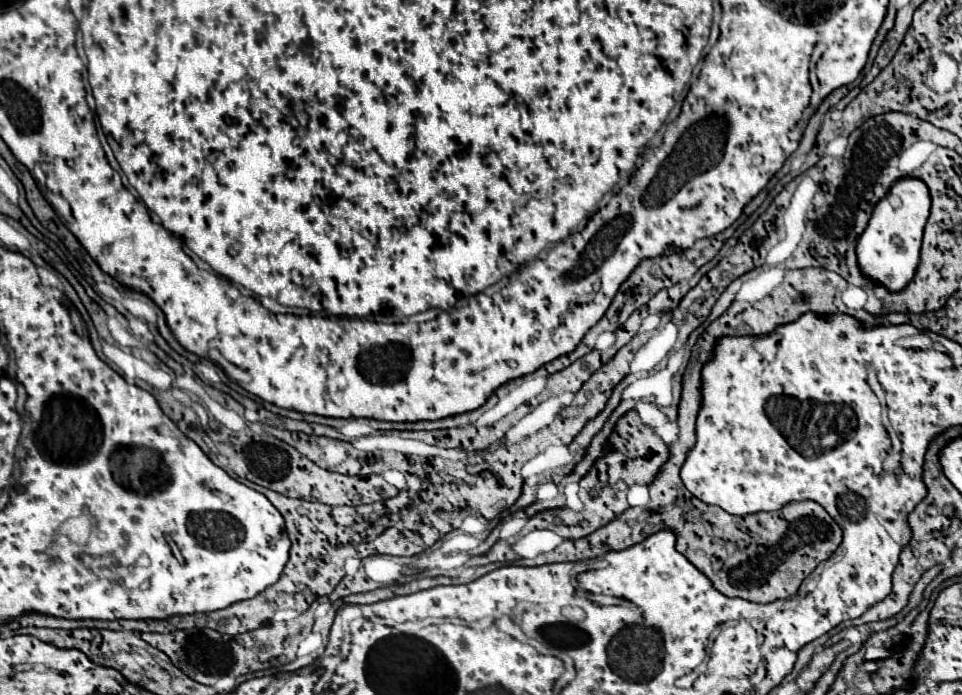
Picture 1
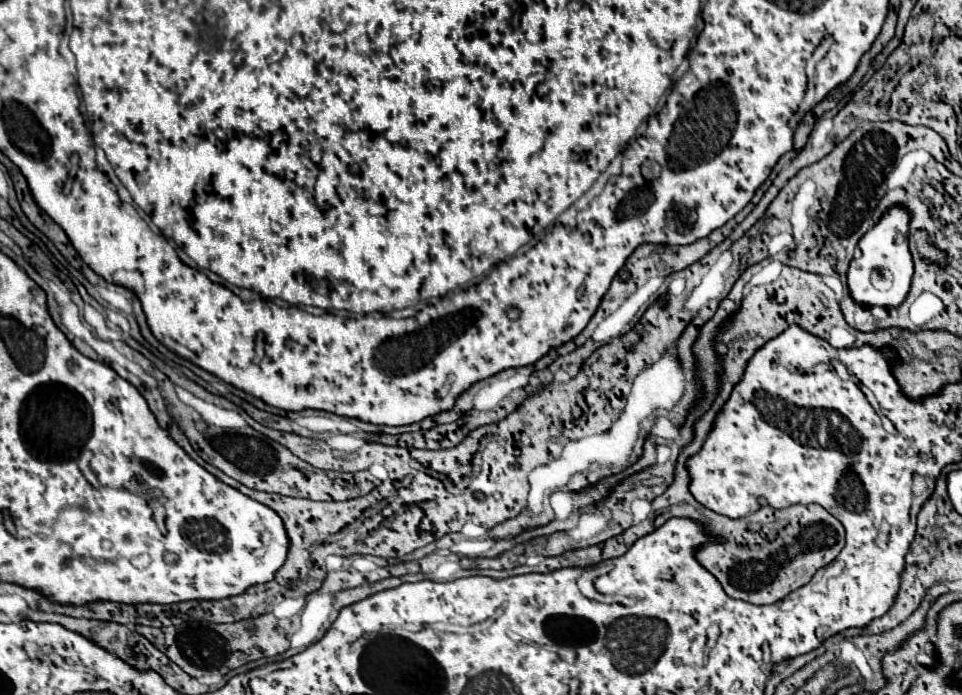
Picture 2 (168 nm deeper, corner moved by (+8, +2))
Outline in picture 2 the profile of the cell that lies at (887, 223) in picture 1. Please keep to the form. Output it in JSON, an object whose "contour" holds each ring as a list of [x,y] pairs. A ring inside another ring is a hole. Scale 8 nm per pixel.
{"contour":[[[892,204],[882,218],[870,228],[860,240],[858,240],[858,254],[854,254],[848,270],[848,288],[852,298],[862,304],[862,306],[884,306],[884,308],[896,308],[904,302],[914,264],[912,264],[912,254],[908,250],[908,230],[910,230],[910,220],[912,214],[906,206],[902,204]],[[876,274],[890,274],[886,284],[874,284]]]}

